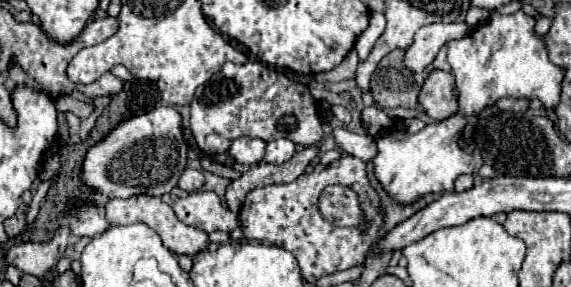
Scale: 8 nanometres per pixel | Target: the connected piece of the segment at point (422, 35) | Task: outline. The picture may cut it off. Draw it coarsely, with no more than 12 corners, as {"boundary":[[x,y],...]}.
{"boundary":[[465,23],[425,25],[405,51],[413,73],[425,71],[443,45],[469,33]]}

